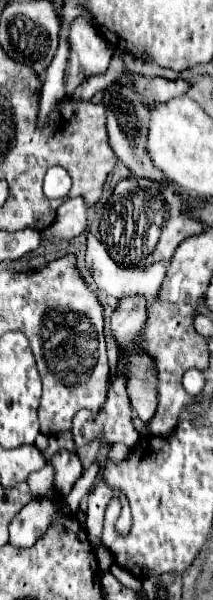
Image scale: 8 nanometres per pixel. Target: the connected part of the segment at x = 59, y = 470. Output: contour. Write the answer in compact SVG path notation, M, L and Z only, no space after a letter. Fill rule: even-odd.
M60 451L52 457L52 467L54 467L54 485L56 491L60 495L68 495L74 487L74 483L78 481L78 477L82 477L82 463L78 459L76 453L72 451Z

